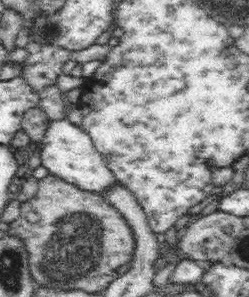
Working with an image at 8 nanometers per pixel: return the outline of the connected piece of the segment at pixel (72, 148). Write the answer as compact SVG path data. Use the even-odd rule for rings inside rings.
M68 118L47 122L47 128L38 142L41 166L49 170L51 175L58 176L79 188L97 192L108 189L117 181L105 164L103 156L97 152L88 132L72 124Z

